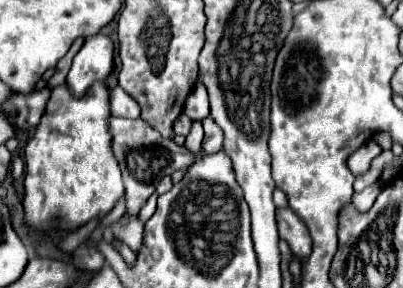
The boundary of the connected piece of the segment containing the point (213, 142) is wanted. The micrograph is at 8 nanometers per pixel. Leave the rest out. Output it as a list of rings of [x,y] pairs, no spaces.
[[[213,118],[203,120],[203,130],[205,130],[205,140],[203,140],[203,152],[205,154],[215,154],[223,148],[223,130],[213,122]]]

